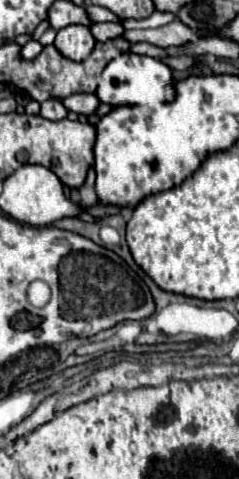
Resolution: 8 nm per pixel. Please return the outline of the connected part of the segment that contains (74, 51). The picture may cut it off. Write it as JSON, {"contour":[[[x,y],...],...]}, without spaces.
{"contour":[[[66,26],[58,30],[54,40],[56,50],[74,62],[82,62],[84,58],[88,58],[88,54],[92,54],[94,50],[94,44],[96,40],[86,26]]]}

